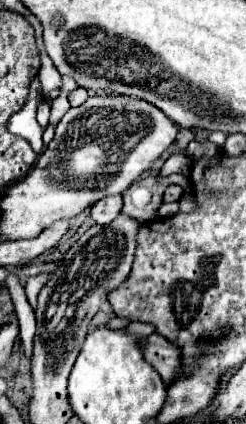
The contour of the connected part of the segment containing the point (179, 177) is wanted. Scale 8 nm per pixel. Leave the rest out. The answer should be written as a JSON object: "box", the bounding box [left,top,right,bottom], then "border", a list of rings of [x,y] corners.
{"box":[123,174,189,222],"border":[[[171,174],[167,178],[161,178],[161,176],[143,178],[141,182],[135,182],[133,188],[123,192],[123,202],[125,202],[123,212],[141,222],[147,222],[159,210],[163,202],[163,192],[167,186],[177,184],[185,188],[189,183],[189,177],[183,174]]]}

